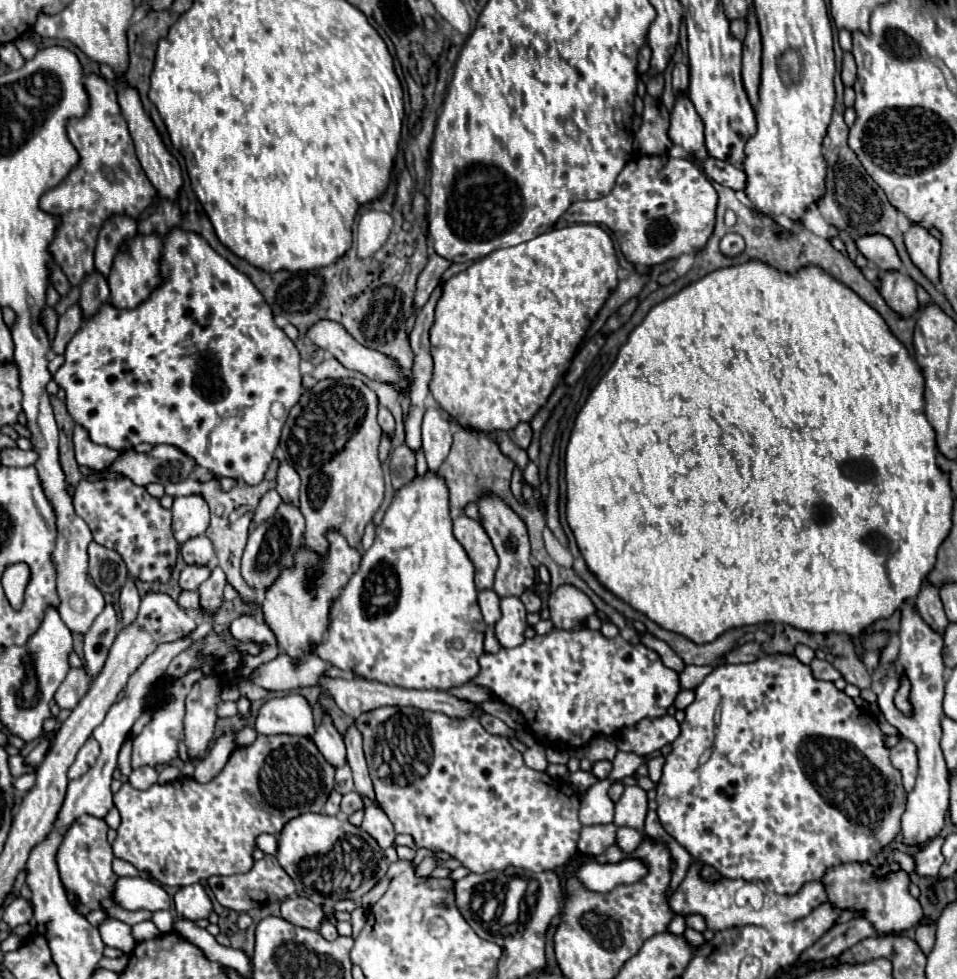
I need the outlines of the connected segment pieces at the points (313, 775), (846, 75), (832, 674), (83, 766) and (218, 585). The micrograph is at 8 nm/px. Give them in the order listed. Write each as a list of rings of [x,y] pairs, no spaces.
[[[277,734],[277,736],[257,736],[253,744],[249,746],[239,746],[229,762],[225,764],[225,768],[211,780],[211,782],[197,782],[195,778],[177,778],[175,782],[167,782],[167,784],[155,784],[147,790],[137,790],[133,788],[129,782],[125,782],[119,792],[113,796],[113,800],[117,802],[117,808],[119,808],[119,814],[121,814],[121,826],[117,830],[117,838],[113,842],[113,852],[117,858],[123,858],[127,862],[131,862],[139,872],[147,872],[153,880],[157,880],[159,884],[165,884],[165,886],[189,886],[189,884],[195,884],[199,880],[207,880],[209,876],[231,876],[231,874],[245,874],[253,868],[255,860],[253,860],[253,850],[257,848],[257,836],[261,834],[273,834],[273,836],[279,836],[279,832],[285,828],[285,824],[305,812],[321,812],[329,794],[333,792],[333,786],[335,786],[335,772],[333,772],[333,766],[323,758],[323,754],[319,752],[319,748],[315,746],[315,742],[311,742],[311,738],[305,738],[305,736],[287,736],[287,734]]]
[[[845,54],[843,56],[843,84],[851,86],[855,82],[855,58],[853,54]]]
[[[813,658],[813,662],[811,662],[809,666],[811,666],[813,676],[815,676],[817,680],[831,680],[831,682],[835,682],[837,678],[841,678],[841,674],[833,668],[833,664],[829,664],[829,662],[825,662],[825,660]]]
[[[89,738],[89,740],[83,744],[83,748],[77,752],[77,758],[75,758],[75,762],[71,764],[71,768],[69,768],[69,778],[71,778],[71,780],[73,780],[73,778],[79,778],[79,776],[87,770],[87,766],[91,766],[91,762],[95,762],[97,754],[99,754],[99,744],[95,742],[95,738]]]
[[[217,566],[217,568],[211,570],[209,580],[203,582],[203,586],[199,588],[199,594],[201,594],[201,606],[205,608],[205,612],[203,612],[205,618],[211,618],[211,616],[215,614],[215,610],[221,606],[225,584],[227,584],[225,574],[223,574],[223,570]]]

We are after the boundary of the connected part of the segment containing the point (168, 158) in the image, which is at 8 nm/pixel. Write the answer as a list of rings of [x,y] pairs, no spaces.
[[[125,88],[121,94],[119,94],[119,106],[123,110],[123,116],[127,118],[127,124],[129,124],[129,132],[133,136],[133,142],[135,142],[135,148],[137,148],[137,158],[147,174],[147,178],[151,180],[151,184],[155,186],[157,194],[161,198],[167,198],[171,202],[177,202],[179,200],[179,192],[181,192],[181,186],[183,186],[183,176],[181,176],[181,168],[179,168],[179,162],[167,152],[165,144],[161,142],[151,118],[143,112],[143,106],[141,106],[141,100],[139,100],[139,94],[137,90],[133,88]]]

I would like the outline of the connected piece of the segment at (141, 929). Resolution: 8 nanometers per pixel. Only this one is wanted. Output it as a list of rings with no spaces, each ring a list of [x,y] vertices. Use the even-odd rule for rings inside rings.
[[[151,920],[133,926],[133,938],[135,938],[137,942],[141,942],[141,940],[149,940],[149,938],[155,938],[155,936],[159,936],[159,930],[155,928],[155,924],[153,924]]]

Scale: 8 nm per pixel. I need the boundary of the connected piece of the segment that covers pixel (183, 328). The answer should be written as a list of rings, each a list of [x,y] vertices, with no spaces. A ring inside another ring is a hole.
[[[173,230],[171,234],[165,236],[165,242],[167,242],[167,250],[163,252],[163,266],[161,266],[163,278],[165,278],[163,286],[159,290],[155,290],[155,294],[151,294],[151,298],[147,298],[143,304],[139,304],[133,310],[113,308],[111,302],[101,304],[101,310],[97,310],[91,318],[87,318],[83,322],[83,326],[75,332],[75,336],[69,340],[69,344],[65,348],[65,364],[57,370],[53,380],[67,392],[67,396],[65,396],[67,412],[71,414],[75,424],[83,426],[89,432],[89,438],[95,444],[101,444],[101,446],[107,446],[113,450],[127,450],[141,442],[149,442],[153,446],[169,444],[169,446],[179,448],[181,452],[185,452],[189,458],[193,458],[197,468],[205,468],[205,470],[213,472],[213,476],[217,480],[233,478],[235,482],[245,482],[249,486],[255,486],[265,478],[265,472],[267,472],[267,468],[275,456],[275,448],[279,444],[281,428],[288,418],[290,409],[297,404],[297,400],[303,392],[301,372],[299,372],[299,364],[301,364],[299,350],[285,336],[285,332],[279,326],[275,326],[271,308],[267,306],[263,294],[251,284],[251,280],[245,274],[235,270],[223,256],[219,256],[215,250],[211,250],[211,246],[207,246],[207,242],[203,238],[199,238],[193,232]]]

